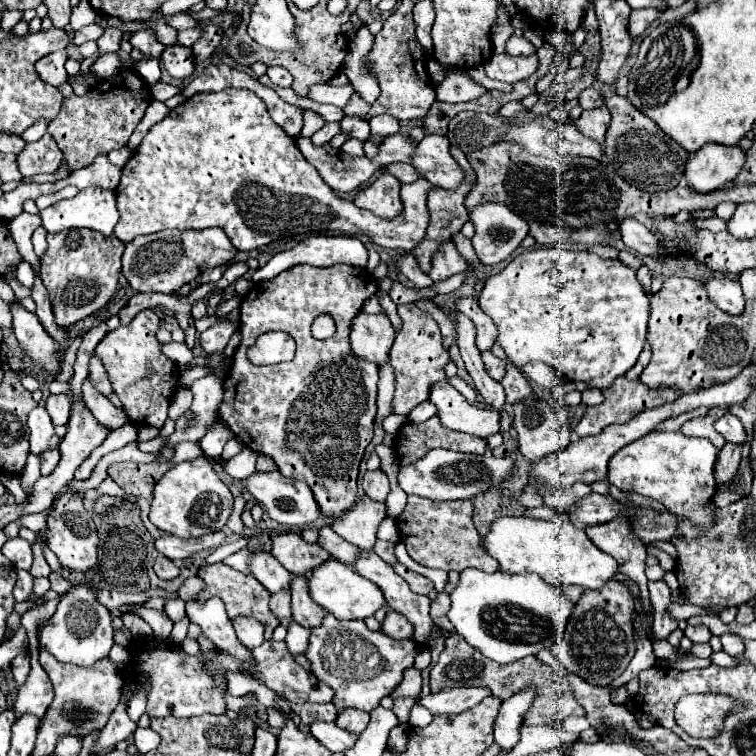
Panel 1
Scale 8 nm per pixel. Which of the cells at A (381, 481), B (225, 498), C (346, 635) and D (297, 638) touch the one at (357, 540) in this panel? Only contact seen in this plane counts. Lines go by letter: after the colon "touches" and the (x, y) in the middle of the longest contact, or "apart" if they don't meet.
A: touches (374, 499)
B: apart
C: apart
D: apart

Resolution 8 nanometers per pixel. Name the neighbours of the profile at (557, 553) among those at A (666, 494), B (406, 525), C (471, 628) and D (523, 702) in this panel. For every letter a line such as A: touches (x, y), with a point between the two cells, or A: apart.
A: apart
B: touches (489, 553)
C: touches (534, 573)
D: apart

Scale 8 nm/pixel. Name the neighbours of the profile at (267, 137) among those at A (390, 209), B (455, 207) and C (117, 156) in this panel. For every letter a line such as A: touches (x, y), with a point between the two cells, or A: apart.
A: touches (383, 217)
B: touches (427, 223)
C: touches (128, 159)

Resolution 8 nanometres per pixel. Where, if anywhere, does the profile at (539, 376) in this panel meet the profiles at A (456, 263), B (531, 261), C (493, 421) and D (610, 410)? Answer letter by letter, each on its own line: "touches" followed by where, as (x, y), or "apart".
A: apart
B: touches (544, 363)
C: apart
D: apart

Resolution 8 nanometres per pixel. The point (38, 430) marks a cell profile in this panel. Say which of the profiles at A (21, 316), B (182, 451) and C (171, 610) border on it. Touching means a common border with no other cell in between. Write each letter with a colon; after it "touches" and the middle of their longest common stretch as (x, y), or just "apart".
A: apart
B: apart
C: apart

